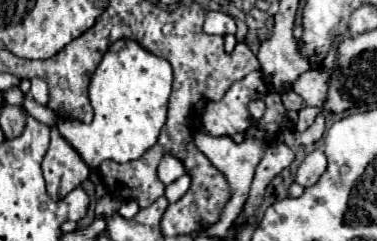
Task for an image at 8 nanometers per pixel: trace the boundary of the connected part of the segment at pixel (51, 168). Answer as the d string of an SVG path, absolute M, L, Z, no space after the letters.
M51 128L51 146L43 158L43 176L49 196L55 200L63 200L89 178L89 166L65 142L57 128Z

